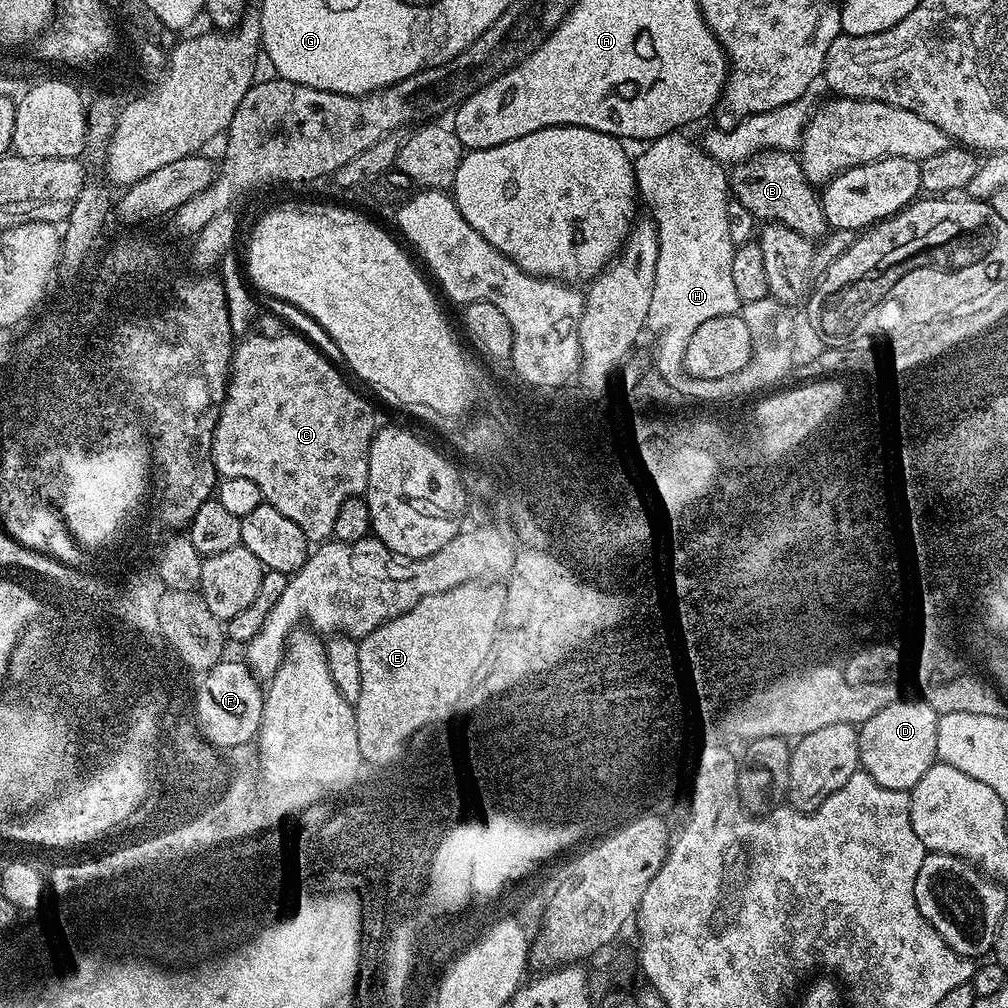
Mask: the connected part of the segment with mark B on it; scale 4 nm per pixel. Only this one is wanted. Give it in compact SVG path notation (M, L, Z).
M761 152L735 165L730 172L730 192L735 203L746 206L757 221L781 224L813 242L823 241L830 231L821 197L792 152Z

